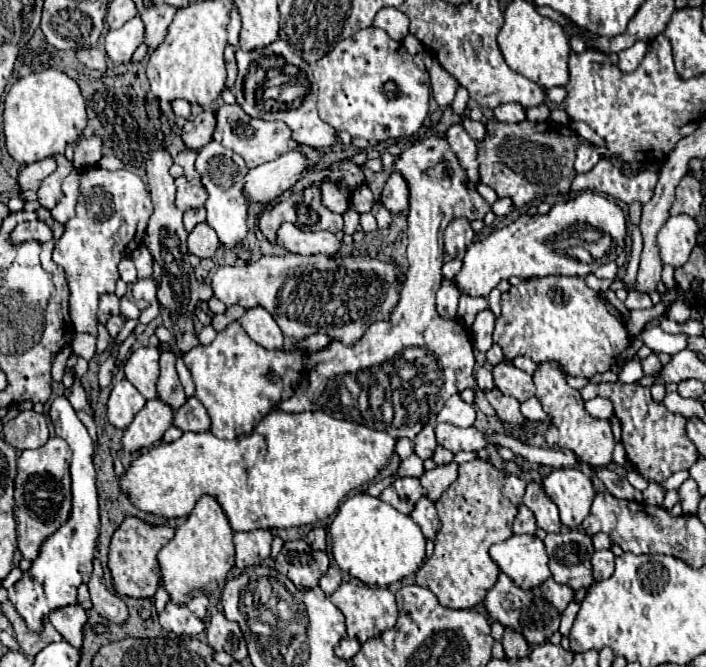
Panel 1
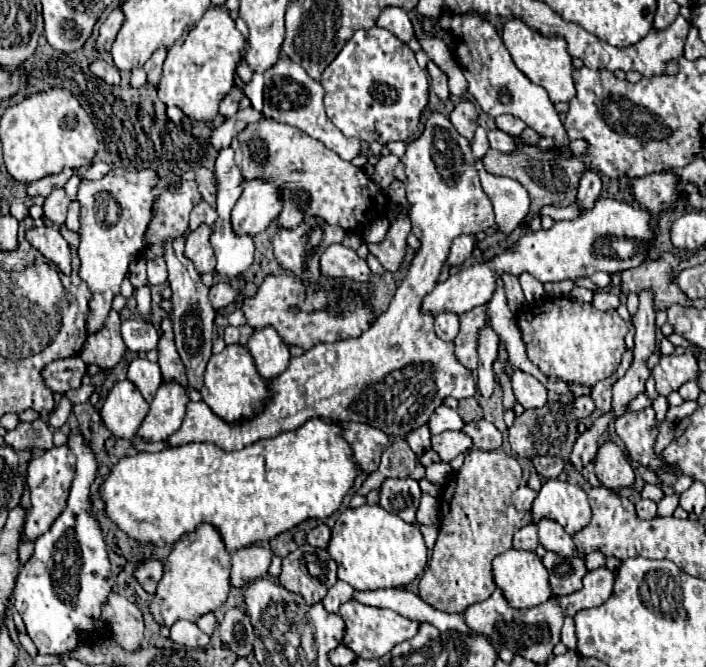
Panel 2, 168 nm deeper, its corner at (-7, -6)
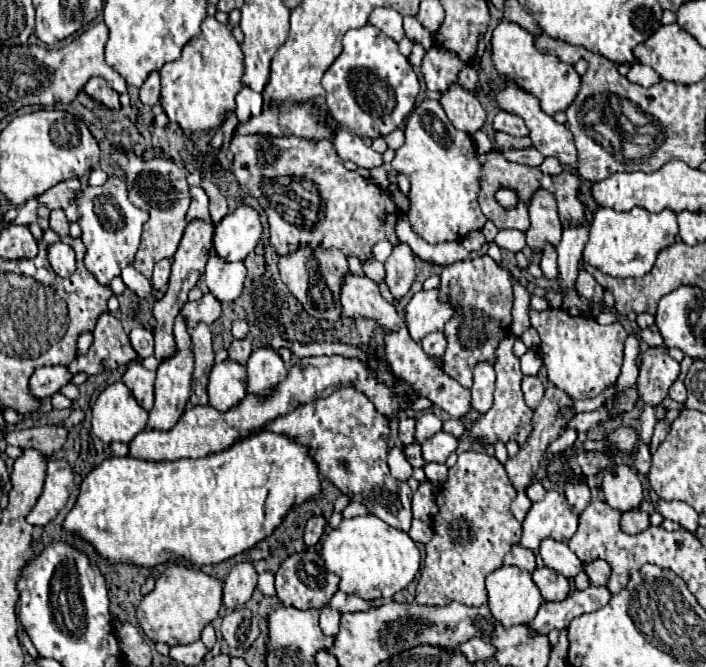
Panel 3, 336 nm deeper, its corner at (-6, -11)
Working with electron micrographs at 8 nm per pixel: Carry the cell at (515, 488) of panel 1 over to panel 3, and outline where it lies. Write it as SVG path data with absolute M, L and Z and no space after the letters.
M519 491L519 493L517 493L517 497L515 497L515 501L511 503L511 513L515 515L515 519L523 521L529 509L531 509L531 501L529 501L527 493L525 493L525 491Z

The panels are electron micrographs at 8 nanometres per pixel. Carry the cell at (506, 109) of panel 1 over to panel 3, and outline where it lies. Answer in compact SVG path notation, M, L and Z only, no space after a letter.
M499 111L493 119L493 129L495 131L503 131L503 133L509 133L509 135L515 135L515 137L523 137L523 135L529 135L525 123L521 117L517 115L511 115L511 113L505 113L505 111Z

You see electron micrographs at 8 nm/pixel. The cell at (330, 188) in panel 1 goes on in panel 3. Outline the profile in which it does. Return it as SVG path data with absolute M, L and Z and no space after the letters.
M235 135L229 147L235 155L233 171L241 185L241 189L255 197L269 219L271 231L271 245L277 249L279 255L291 253L297 245L323 245L323 247L337 247L345 255L357 255L361 261L371 257L371 247L387 239L397 245L395 237L395 221L397 221L397 207L391 201L389 193L379 189L369 179L363 179L357 171L345 169L343 161L337 157L329 139L311 141L299 137L271 137L271 135Z

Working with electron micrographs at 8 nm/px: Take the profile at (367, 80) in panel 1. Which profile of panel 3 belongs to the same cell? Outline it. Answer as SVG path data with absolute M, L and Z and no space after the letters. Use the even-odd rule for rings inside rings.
M373 25L347 31L343 51L323 75L325 103L329 115L357 137L379 139L401 129L415 109L419 95L419 79L409 59L399 53L397 43ZM393 91L393 109L391 109Z

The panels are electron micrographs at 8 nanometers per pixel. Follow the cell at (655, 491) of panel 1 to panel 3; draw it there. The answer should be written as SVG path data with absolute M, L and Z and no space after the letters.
M631 509L631 511L625 511L623 517L621 517L621 529L629 535L635 535L635 533L641 533L649 527L649 515L641 509Z

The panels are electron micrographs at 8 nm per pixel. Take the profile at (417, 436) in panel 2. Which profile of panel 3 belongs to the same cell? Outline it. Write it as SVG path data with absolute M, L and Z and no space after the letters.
M405 417L399 421L399 439L403 445L413 445L415 443L415 419Z

